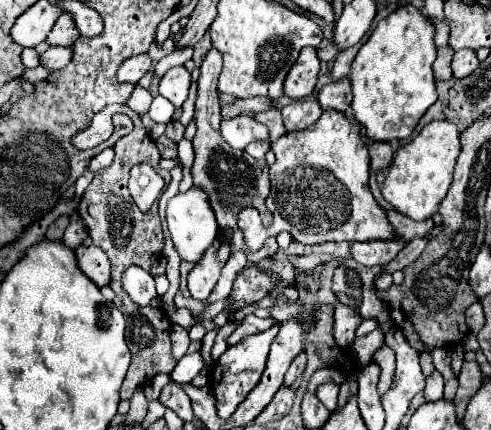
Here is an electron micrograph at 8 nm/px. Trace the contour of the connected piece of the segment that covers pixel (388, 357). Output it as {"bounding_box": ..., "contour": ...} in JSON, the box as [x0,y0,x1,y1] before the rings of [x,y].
{"bounding_box":[372,344,396,394],"contour":[[[384,344],[384,346],[380,346],[380,348],[374,352],[372,360],[374,360],[374,362],[380,366],[380,370],[382,370],[382,374],[380,374],[380,382],[378,382],[378,392],[382,394],[382,392],[386,392],[386,388],[392,384],[394,362],[396,362],[396,358],[394,358],[394,350],[388,348],[388,344]]]}

